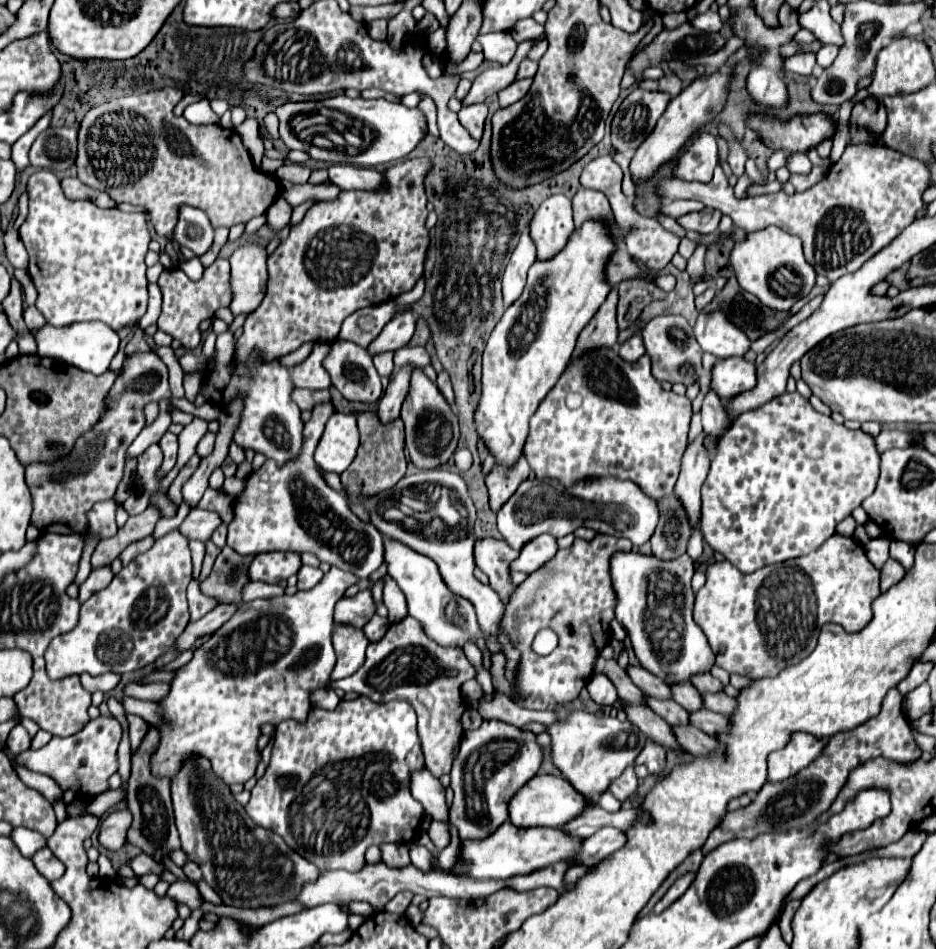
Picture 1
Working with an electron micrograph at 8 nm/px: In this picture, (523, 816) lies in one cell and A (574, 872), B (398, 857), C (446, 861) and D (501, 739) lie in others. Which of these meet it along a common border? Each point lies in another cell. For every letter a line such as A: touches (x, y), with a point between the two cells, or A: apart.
A: apart
B: apart
C: apart
D: touches (515, 794)

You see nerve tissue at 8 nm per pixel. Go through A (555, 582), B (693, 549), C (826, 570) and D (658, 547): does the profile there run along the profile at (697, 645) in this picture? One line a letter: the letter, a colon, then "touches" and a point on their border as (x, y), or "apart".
A: touches (611, 579)
B: touches (690, 556)
C: touches (702, 630)
D: touches (669, 557)

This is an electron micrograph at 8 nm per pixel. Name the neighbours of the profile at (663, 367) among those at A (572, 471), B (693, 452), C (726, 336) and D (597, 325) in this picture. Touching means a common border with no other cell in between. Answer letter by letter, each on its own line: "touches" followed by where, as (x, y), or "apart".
A: touches (650, 368)
B: apart
C: touches (695, 339)
D: apart

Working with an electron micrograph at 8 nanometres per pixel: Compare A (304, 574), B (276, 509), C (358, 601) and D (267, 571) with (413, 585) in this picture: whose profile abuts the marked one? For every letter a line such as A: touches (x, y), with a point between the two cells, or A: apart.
A: apart
B: touches (383, 549)
C: apart
D: apart

